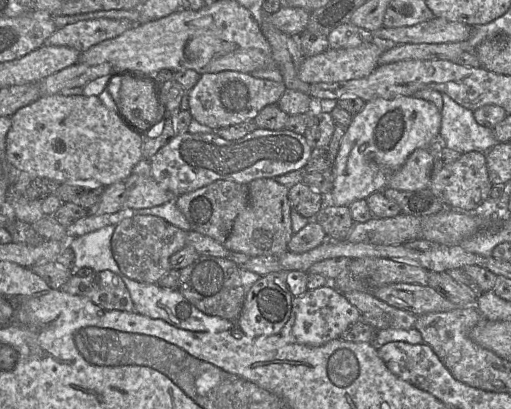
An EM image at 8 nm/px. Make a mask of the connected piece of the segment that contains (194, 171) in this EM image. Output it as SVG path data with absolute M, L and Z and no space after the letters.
M257 128L237 140L226 140L214 133L178 134L150 158L151 176L175 197L195 191L217 180L248 185L260 178L275 178L303 170L312 152L305 137L287 129Z

